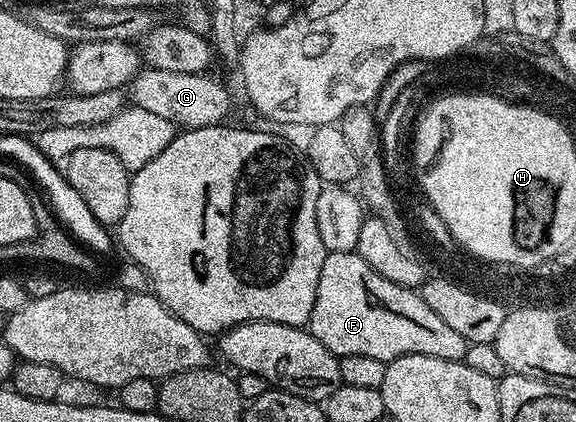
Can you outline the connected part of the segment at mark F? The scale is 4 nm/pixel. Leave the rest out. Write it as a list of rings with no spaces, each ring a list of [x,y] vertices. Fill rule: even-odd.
[[[356,252],[328,253],[321,267],[321,279],[317,279],[317,299],[313,303],[309,332],[318,341],[325,343],[325,347],[329,347],[329,351],[337,358],[369,355],[369,359],[385,362],[396,361],[405,355],[429,355],[437,359],[461,361],[469,344],[425,304],[416,290],[389,283],[389,279],[377,275],[377,271],[373,271],[373,267],[369,267],[369,263],[365,263],[365,259],[361,259]]]

